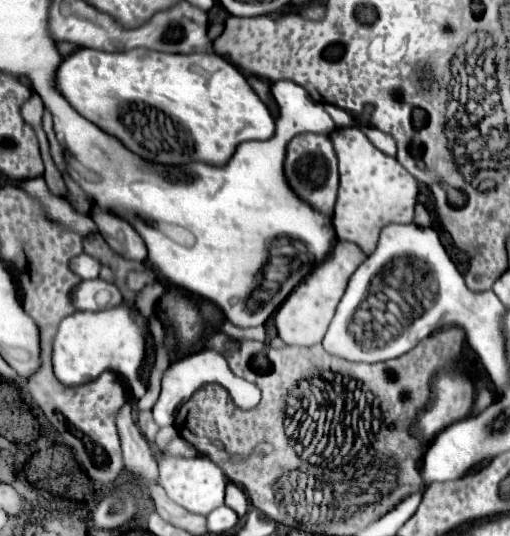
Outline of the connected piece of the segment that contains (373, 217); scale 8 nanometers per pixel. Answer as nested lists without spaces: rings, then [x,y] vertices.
[[[345,127],[331,133],[335,153],[339,157],[339,197],[333,211],[333,227],[341,241],[351,241],[367,255],[373,253],[379,241],[379,233],[389,223],[413,223],[417,203],[417,181],[403,165],[379,151],[361,129]]]

